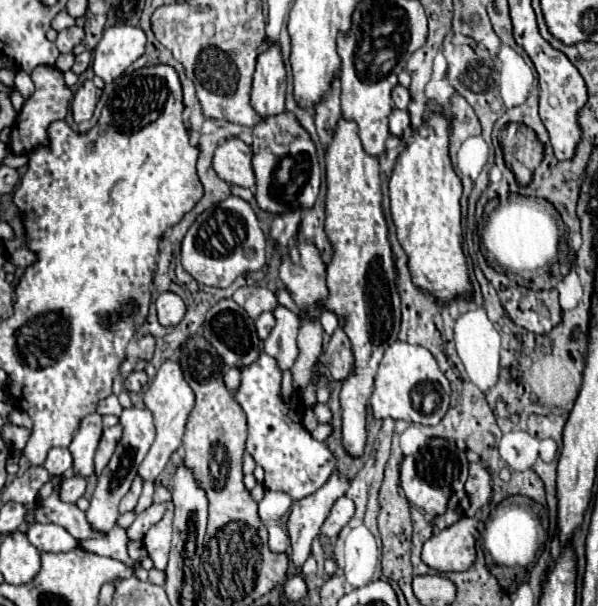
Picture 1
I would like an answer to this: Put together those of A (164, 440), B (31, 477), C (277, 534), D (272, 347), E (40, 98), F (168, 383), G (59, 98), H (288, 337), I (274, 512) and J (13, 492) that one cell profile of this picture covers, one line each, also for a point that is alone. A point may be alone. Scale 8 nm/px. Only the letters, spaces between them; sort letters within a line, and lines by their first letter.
A F
B J
C
D H
E G
I

